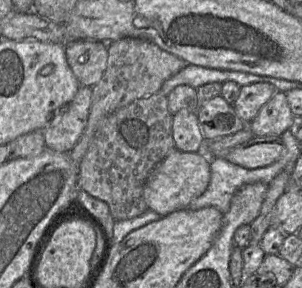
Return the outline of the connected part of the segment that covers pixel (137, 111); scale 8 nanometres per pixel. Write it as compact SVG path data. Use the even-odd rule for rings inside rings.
M161 93L137 99L108 116L96 131L86 154L79 163L78 189L107 203L115 221L132 219L149 210L144 200L144 186L155 166L175 148L172 118L167 96Z

